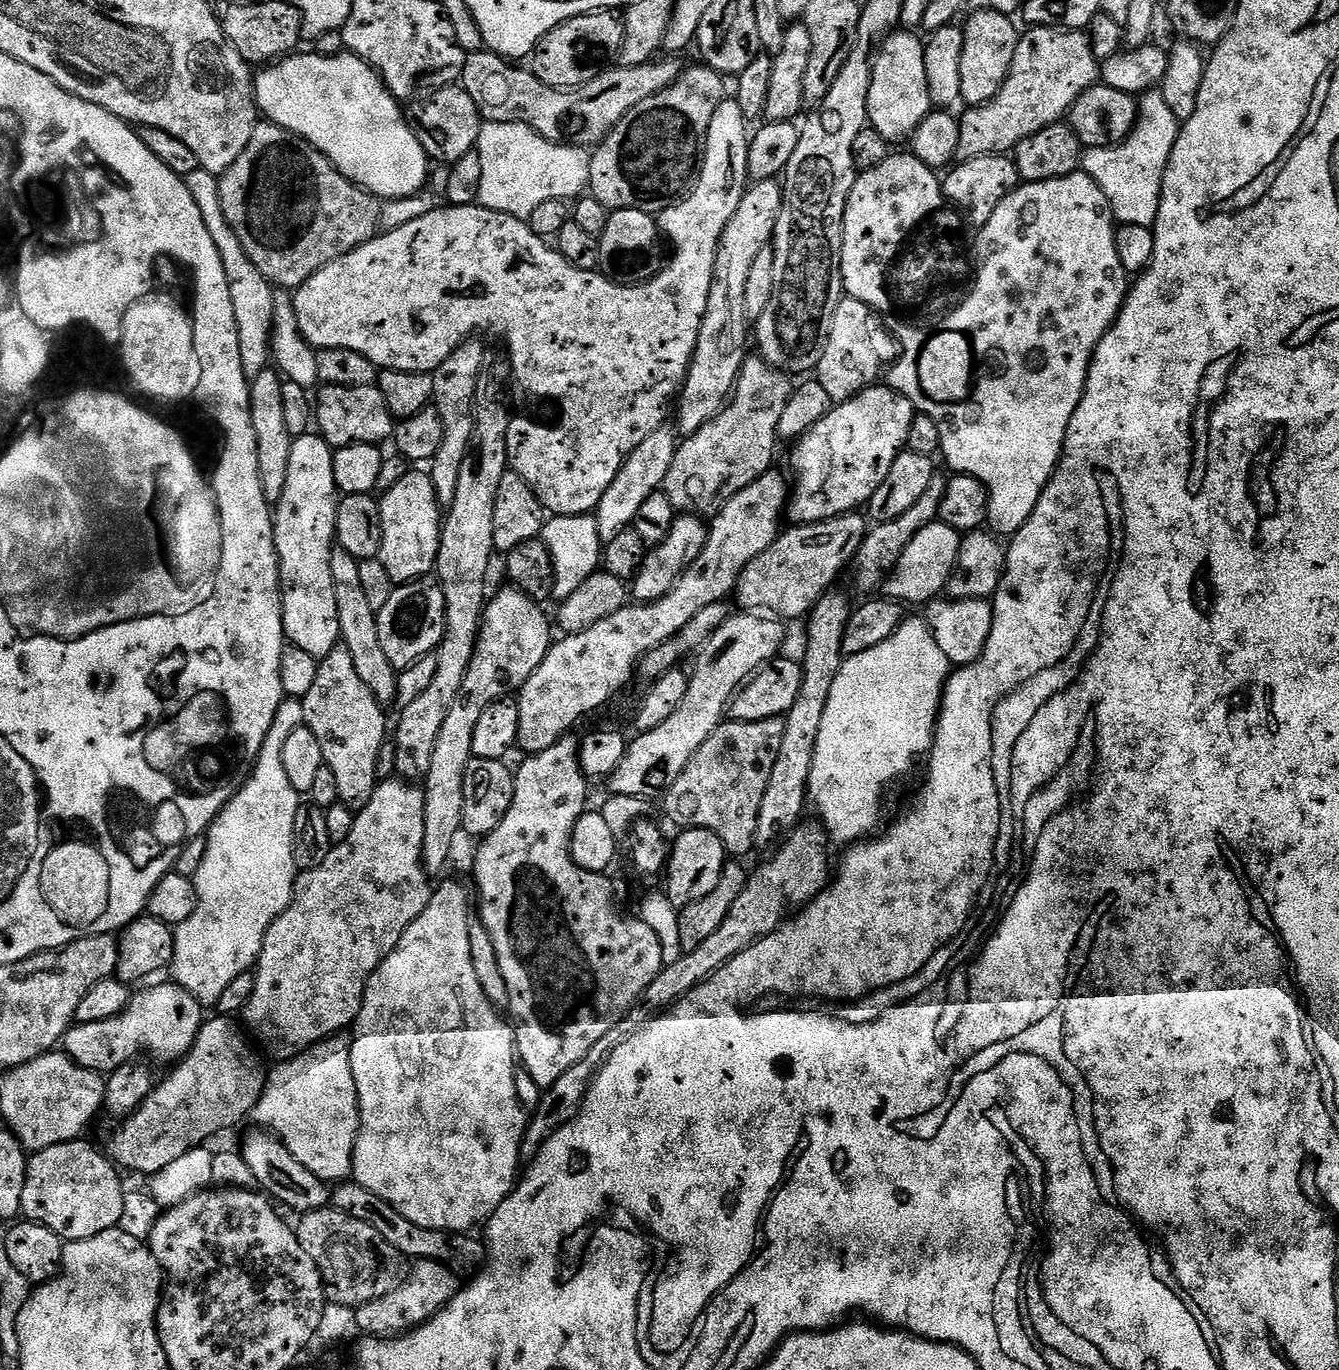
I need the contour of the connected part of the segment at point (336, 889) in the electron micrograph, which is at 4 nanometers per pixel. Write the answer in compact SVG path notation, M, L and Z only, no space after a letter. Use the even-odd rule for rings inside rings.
M399 778L381 779L377 783L370 802L366 802L366 806L361 812L355 813L355 817L356 821L350 830L350 838L346 838L346 842L333 846L330 854L326 854L326 862L322 862L322 866L314 866L309 872L300 872L297 875L296 885L292 887L290 906L270 926L260 951L260 959L254 965L256 985L250 1002L243 1010L242 1020L245 1020L243 1023L246 1025L251 1039L261 1049L264 1047L276 1062L292 1060L296 1056L301 1056L307 1048L321 1044L322 1041L328 1040L332 1036L341 1035L355 1025L356 1016L360 1013L360 1007L364 1001L364 991L368 980L374 974L374 970L378 970L380 963L398 946L402 934L406 934L406 930L412 925L414 918L418 918L418 914L422 914L422 910L426 910L434 891L433 885L431 883L428 885L429 873L424 871L424 866L420 862L422 838L426 838L426 806L424 805L423 787L409 786Z

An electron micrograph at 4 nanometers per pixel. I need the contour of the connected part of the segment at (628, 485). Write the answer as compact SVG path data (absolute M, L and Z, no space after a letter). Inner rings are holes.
M661 426L657 432L650 434L650 438L646 438L646 442L639 444L628 455L626 462L620 468L620 473L614 478L614 482L610 482L610 490L606 490L606 494L602 494L598 506L594 509L598 522L598 534L604 544L614 542L614 538L618 534L622 534L622 530L633 527L642 502L646 502L646 498L650 498L650 494L663 489L664 479L670 470L670 462L674 462L677 447L677 433L671 427Z

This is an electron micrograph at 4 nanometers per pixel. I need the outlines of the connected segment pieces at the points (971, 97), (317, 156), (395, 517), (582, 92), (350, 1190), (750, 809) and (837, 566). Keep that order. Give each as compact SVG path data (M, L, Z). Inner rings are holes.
M982 10L973 12L969 20L962 24L964 41L962 42L962 94L965 105L975 106L990 102L1002 90L1006 78L1012 69L1016 48L1020 45L1021 33L1016 32L1016 20L1011 16Z
M271 122L257 123L246 150L219 177L222 214L242 248L280 290L295 290L322 266L350 254L381 231L381 201L348 180L301 136Z
M410 470L379 497L379 502L382 510L382 550L378 558L382 566L386 566L386 574L390 574L396 586L425 579L436 567L442 527L442 509L431 475L427 471Z
M491 50L469 52L464 58L462 86L468 91L470 98L474 98L474 106L478 106L481 117L485 121L494 124L525 124L535 132L543 132L544 137L553 140L555 144L571 144L577 148L588 150L593 146L599 146L607 138L609 132L616 127L618 121L627 112L634 110L634 106L638 106L638 102L646 102L646 98L666 90L680 77L682 64L676 61L679 59L664 59L668 60L660 58L651 64L643 64L633 68L612 66L600 72L598 78L586 82L581 88L565 90L546 86L527 67L517 66Z
M337 1183L331 1189L330 1204L342 1214L350 1214L350 1218L358 1218L358 1222L366 1222L366 1226L374 1226L374 1230L378 1230L378 1234L382 1234L382 1238L386 1238L386 1242L390 1242L390 1246L394 1246L394 1250L401 1257L412 1256L413 1261L436 1260L439 1264L449 1265L456 1270L460 1270L460 1267L468 1268L476 1259L478 1259L477 1261L481 1259L481 1245L479 1248L471 1240L471 1235L439 1232L433 1228L418 1226L414 1222L410 1222L410 1218L398 1214L398 1210L394 1206L390 1206L390 1202L382 1202L382 1198L378 1198L378 1194L370 1194L370 1190L366 1190L366 1186L361 1184Z
M779 716L766 718L762 722L738 722L729 719L720 724L698 746L694 758L686 762L686 770L678 774L678 782L670 786L662 797L664 812L677 824L677 829L708 828L722 842L725 853L732 858L744 858L748 851L753 851L758 828L758 809L762 806L762 798L766 794L766 782L770 782L770 773L774 771L774 762L778 758L778 750L782 747L783 719Z
M859 511L848 512L845 516L835 516L829 520L823 520L817 524L802 524L792 526L781 531L775 542L758 558L751 560L742 570L742 574L736 583L734 600L741 604L741 609L752 614L771 614L776 618L783 618L785 621L796 620L807 617L812 608L824 596L829 595L832 583L840 576L840 571L849 567L850 561L860 549L866 531L865 517Z

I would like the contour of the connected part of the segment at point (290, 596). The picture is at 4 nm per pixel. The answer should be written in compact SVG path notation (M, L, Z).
M309 434L293 439L290 450L290 466L286 474L286 490L274 506L274 542L276 557L280 563L280 605L282 622L287 643L323 658L340 644L340 627L338 626L338 602L334 602L334 578L330 578L332 549L336 543L336 505L338 493L334 482L334 462L332 445L326 443L323 436Z

